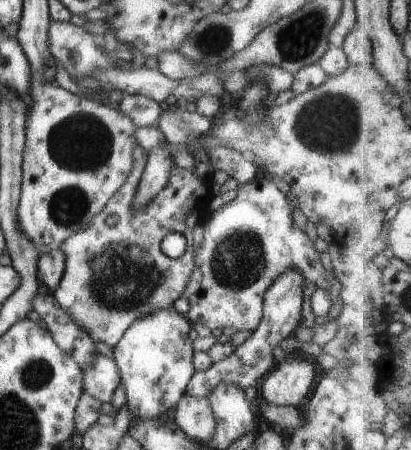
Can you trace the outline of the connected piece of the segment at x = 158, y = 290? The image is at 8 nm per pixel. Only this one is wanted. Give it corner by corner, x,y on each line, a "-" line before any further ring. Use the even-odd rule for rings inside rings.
140,145
133,147
133,158
134,165
133,171
130,172
128,179
122,184
122,187
110,198
110,201
94,216
94,219
80,231
67,237
60,245
65,253
65,272
63,273
62,279
58,284
58,287
53,291
53,296
55,300
62,306
62,309
68,313
68,315
74,320
76,325
79,325
82,329
85,329
89,336
93,340
98,342
104,342
108,345
114,347
120,339
122,339
123,333
136,321
136,319
141,317
146,317
146,314
152,313
154,310
161,310
169,308
174,305
176,299
182,297
183,289
186,287
186,282
194,269
194,240
192,240
192,229
194,226
202,222
209,211
209,204
213,199
211,193
212,178
210,177
198,177
198,173
192,173
192,171
187,171
186,169
180,167
172,167
170,170
169,177
165,183
165,186
155,195
155,198
142,210
136,210
132,205
133,197
137,194
137,189
139,188
139,183
143,174
143,168
145,163
144,151
-
167,233
180,233
186,238
187,248
185,253
176,259
166,256
160,249
161,240
166,237

